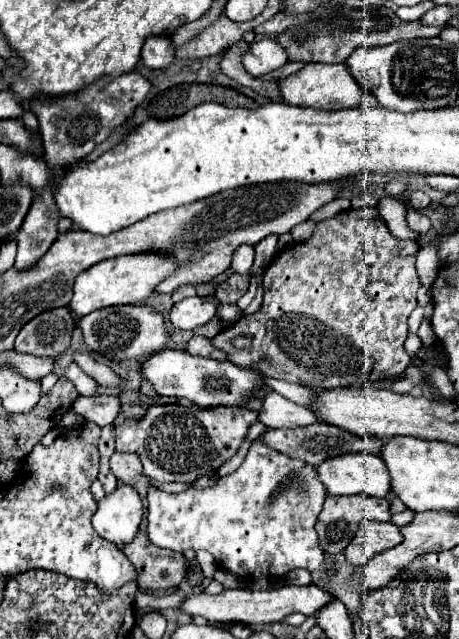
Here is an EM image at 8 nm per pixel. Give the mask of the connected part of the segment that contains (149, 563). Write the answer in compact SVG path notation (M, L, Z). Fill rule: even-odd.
M147 517L140 525L140 534L122 548L122 552L128 556L128 560L136 566L140 572L138 586L140 588L152 588L152 590L168 590L176 588L186 576L186 558L174 550L158 548L150 544L146 532Z

